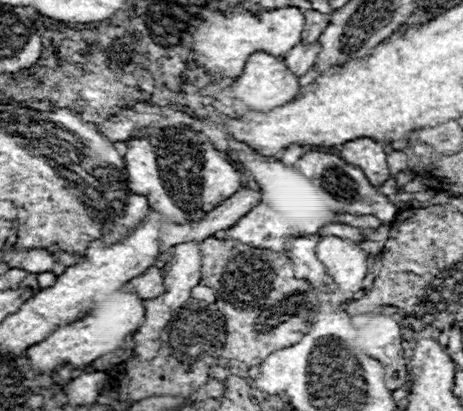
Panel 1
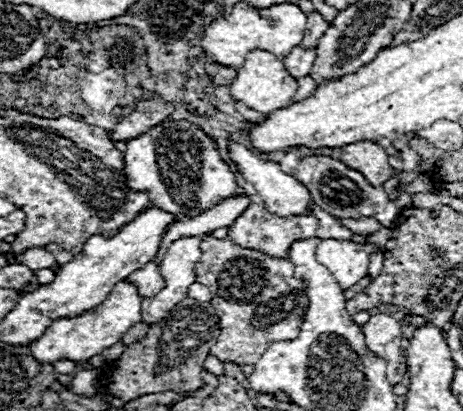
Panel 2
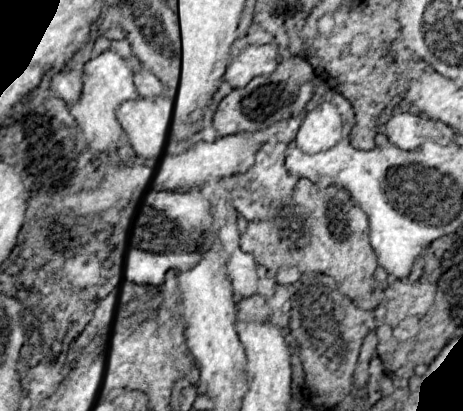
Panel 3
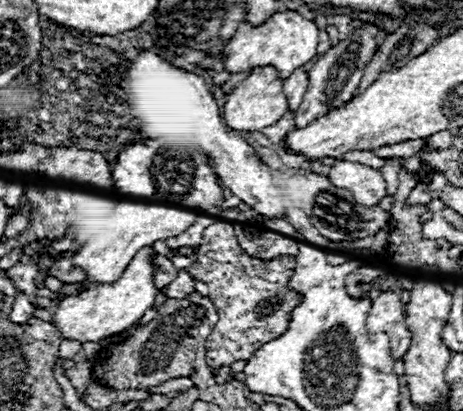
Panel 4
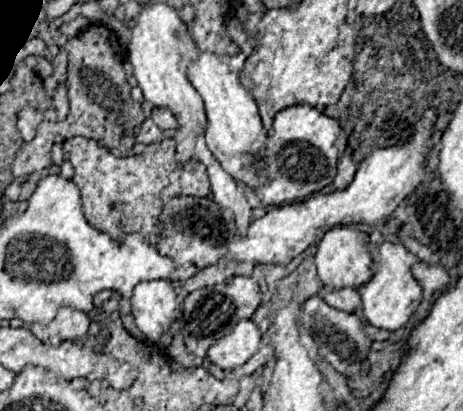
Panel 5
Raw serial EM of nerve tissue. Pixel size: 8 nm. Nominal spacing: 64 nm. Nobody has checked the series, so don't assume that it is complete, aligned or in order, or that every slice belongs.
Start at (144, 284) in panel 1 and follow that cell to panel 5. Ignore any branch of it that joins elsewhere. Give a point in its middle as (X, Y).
(163, 119)

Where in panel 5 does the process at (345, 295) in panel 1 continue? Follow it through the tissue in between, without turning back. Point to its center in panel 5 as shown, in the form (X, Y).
(153, 304)

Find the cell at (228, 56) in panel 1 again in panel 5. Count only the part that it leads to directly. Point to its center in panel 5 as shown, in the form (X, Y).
(386, 300)

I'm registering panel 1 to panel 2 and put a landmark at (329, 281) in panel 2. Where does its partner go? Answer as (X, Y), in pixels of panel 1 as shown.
(330, 281)

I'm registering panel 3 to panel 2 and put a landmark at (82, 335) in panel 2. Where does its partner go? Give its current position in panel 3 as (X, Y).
(268, 397)

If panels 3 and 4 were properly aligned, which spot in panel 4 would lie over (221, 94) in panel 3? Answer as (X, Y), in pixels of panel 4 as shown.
(318, 169)

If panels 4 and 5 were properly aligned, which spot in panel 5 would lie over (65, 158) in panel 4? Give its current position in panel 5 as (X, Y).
(341, 72)

